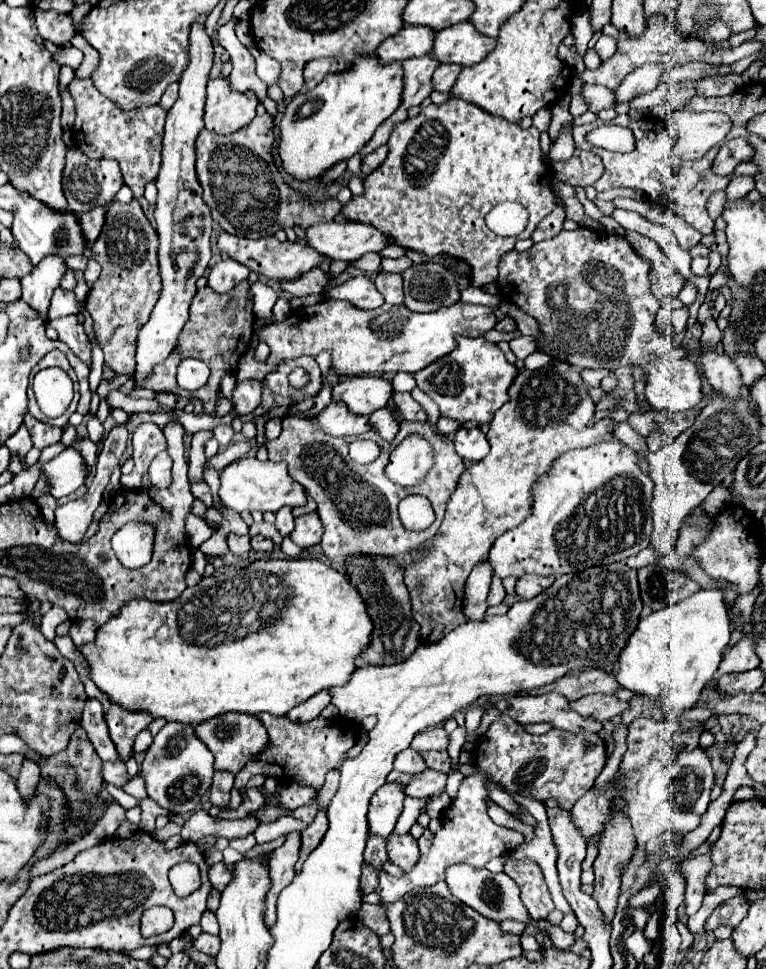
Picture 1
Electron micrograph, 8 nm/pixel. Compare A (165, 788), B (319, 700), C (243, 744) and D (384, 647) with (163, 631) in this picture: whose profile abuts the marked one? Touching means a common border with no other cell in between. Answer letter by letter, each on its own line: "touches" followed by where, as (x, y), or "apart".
A: touches (181, 722)
B: touches (306, 699)
C: touches (225, 712)
D: touches (367, 611)

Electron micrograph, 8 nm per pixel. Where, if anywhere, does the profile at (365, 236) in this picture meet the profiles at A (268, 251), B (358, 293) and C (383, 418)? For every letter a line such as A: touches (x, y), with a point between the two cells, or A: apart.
A: touches (315, 250)
B: apart
C: apart

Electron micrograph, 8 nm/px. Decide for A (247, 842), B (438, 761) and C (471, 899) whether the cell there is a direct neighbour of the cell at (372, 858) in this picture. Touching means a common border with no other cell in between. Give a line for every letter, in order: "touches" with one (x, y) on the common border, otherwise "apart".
A: apart
B: apart
C: apart

